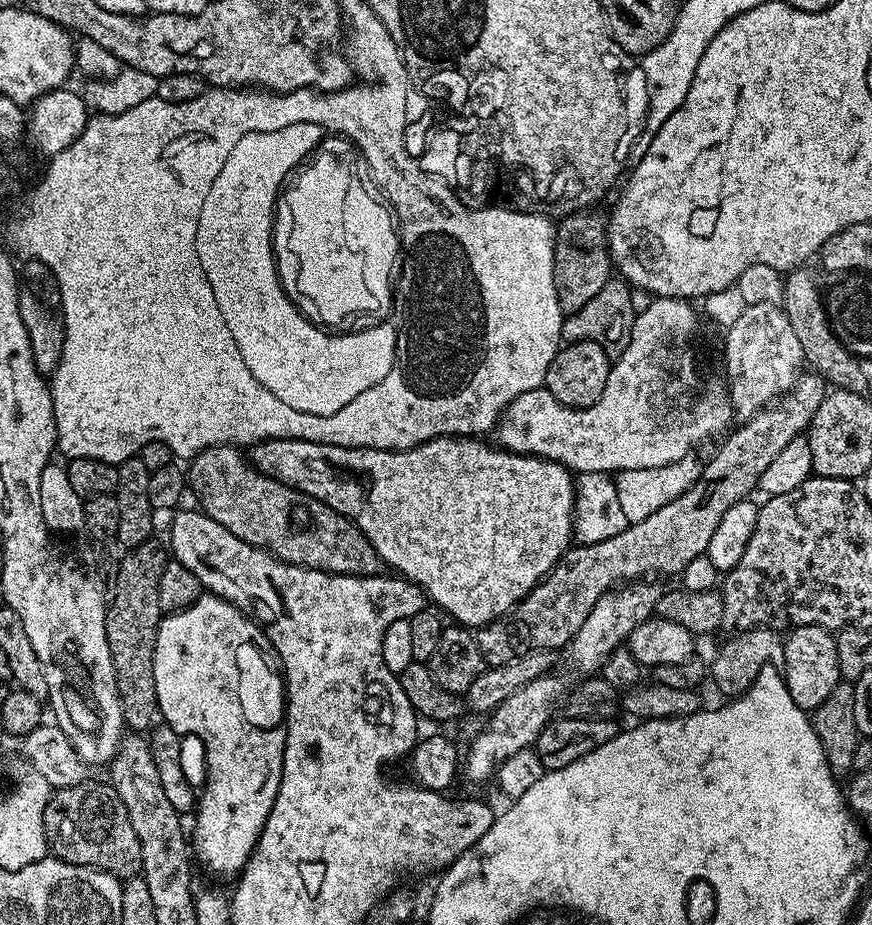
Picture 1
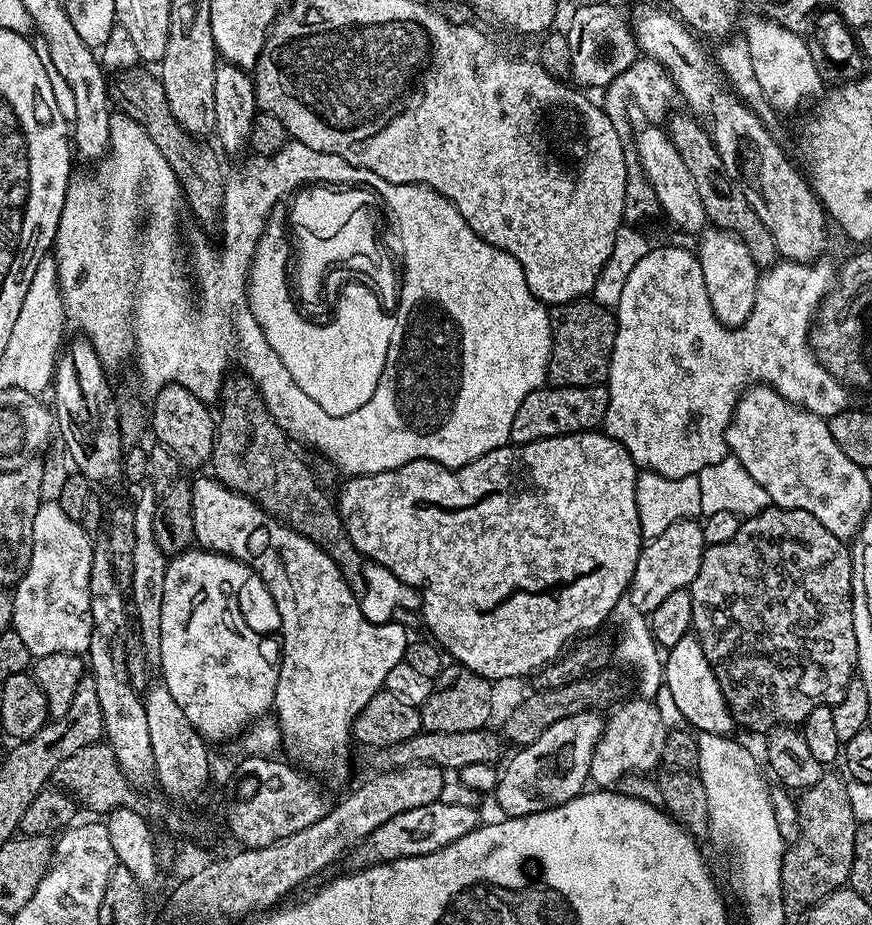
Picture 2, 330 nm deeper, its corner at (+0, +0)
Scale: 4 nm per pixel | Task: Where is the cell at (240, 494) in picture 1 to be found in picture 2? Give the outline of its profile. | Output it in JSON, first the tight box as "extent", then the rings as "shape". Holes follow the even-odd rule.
{"extent":[150,384,216,469],"shape":[[[167,384],[155,393],[150,406],[150,432],[153,432],[159,443],[173,452],[185,469],[200,468],[209,463],[212,447],[215,444],[216,423],[212,412],[205,401],[198,399],[190,390],[177,384]]]}

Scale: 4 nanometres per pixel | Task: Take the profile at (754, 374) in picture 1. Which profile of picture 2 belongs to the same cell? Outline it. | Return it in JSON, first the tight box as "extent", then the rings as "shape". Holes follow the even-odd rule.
{"extent":[698,226,762,328],"shape":[[[708,226],[699,233],[698,255],[702,278],[706,278],[706,294],[710,294],[710,306],[718,322],[727,328],[740,328],[746,318],[750,318],[750,310],[754,310],[754,298],[758,294],[758,282],[762,275],[754,258],[750,258],[750,250],[746,250],[746,242],[724,228]]]}

